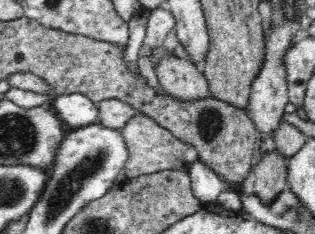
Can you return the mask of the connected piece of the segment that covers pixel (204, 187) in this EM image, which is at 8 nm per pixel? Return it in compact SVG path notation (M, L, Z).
M197 159L189 169L192 192L203 203L217 202L217 197L227 191L225 182L213 173L200 159Z

